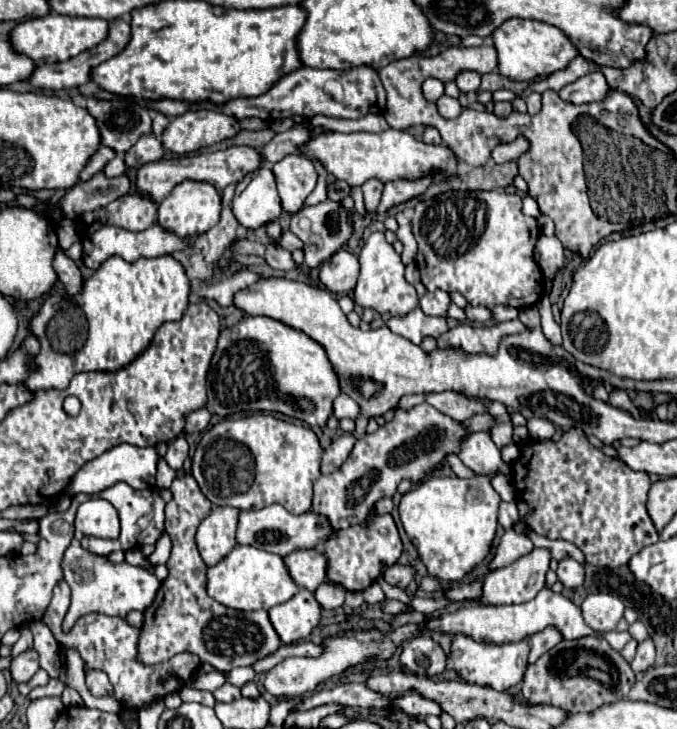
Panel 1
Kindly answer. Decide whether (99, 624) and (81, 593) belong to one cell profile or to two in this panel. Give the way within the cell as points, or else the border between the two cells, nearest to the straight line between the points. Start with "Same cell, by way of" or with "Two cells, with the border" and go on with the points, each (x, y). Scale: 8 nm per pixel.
Two cells, with the border (71, 630), (74, 627), (74, 624), (80, 618), (82, 618), (82, 616), (87, 616), (91, 613), (102, 613), (106, 616), (125, 618)

